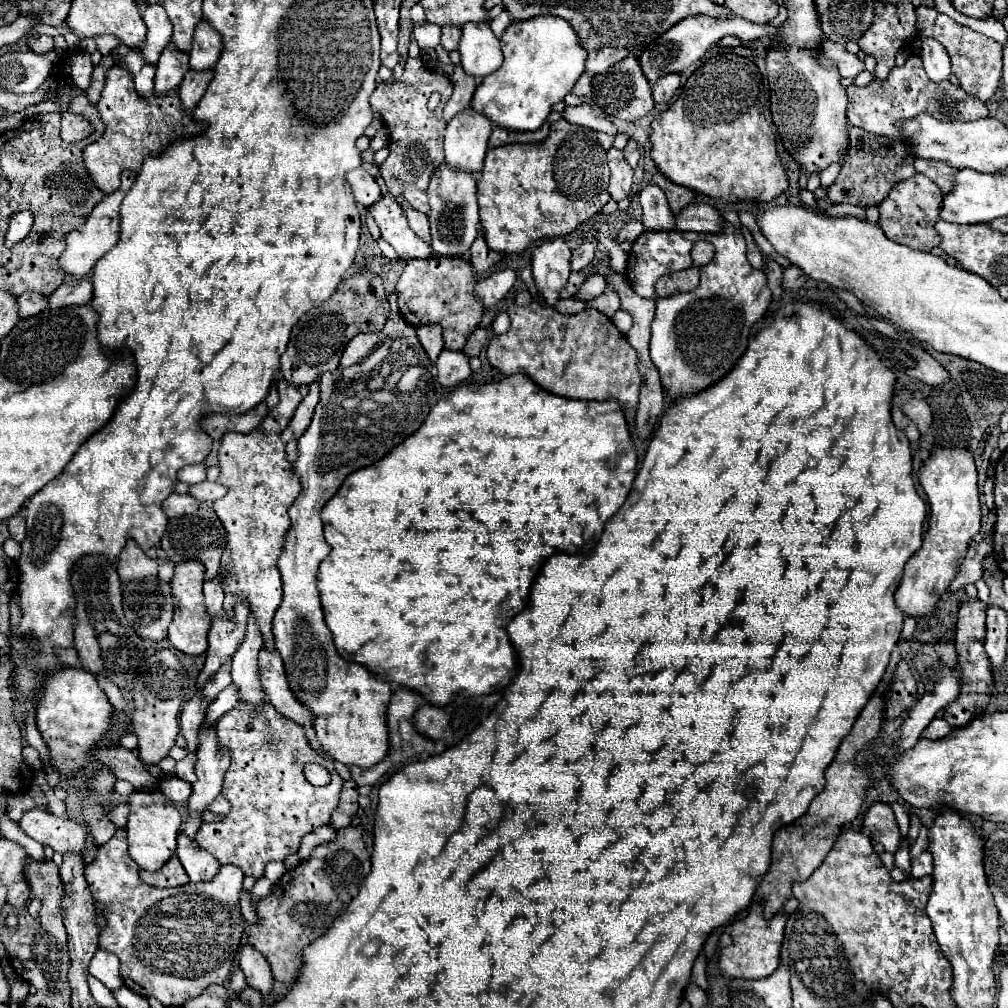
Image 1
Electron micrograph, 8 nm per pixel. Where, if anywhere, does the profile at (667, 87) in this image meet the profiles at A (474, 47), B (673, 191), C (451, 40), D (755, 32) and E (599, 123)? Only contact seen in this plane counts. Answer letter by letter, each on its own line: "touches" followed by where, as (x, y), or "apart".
A: apart
B: apart
C: apart
D: touches (665, 73)
E: apart

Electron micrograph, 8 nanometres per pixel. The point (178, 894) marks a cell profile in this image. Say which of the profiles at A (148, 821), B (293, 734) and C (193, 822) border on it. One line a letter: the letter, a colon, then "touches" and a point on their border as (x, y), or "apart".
A: touches (127, 849)
B: touches (235, 865)
C: apart

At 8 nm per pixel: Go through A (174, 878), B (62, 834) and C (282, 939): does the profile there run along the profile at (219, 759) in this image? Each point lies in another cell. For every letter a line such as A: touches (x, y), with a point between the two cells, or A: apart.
A: apart
B: apart
C: apart

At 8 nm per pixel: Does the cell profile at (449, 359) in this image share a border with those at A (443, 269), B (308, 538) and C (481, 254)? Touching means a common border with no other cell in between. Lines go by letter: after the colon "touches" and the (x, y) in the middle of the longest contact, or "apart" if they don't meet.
A: touches (452, 349)
B: touches (434, 373)
C: apart

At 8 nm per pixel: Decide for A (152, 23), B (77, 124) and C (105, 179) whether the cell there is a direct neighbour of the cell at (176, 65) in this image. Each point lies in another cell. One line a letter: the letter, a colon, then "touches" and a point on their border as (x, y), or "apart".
A: touches (161, 52)
B: apart
C: touches (166, 93)

